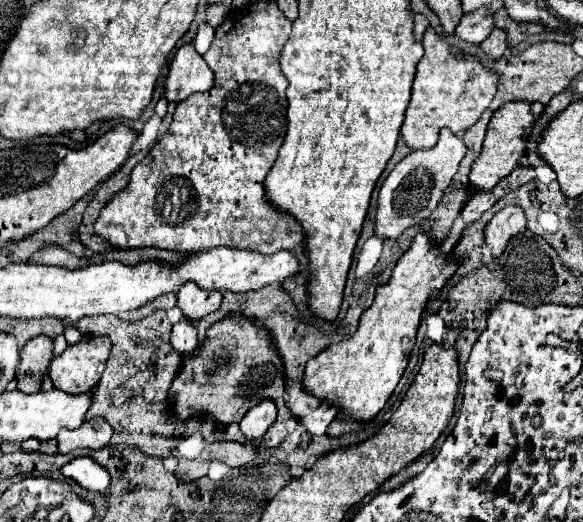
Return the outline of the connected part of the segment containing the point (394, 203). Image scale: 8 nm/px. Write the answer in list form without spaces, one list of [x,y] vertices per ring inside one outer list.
[[[443,128],[439,134],[439,142],[429,152],[411,152],[409,156],[405,156],[385,178],[379,190],[375,236],[383,240],[397,240],[407,228],[425,222],[431,216],[431,212],[437,208],[437,202],[441,200],[445,188],[455,176],[465,152],[467,146],[463,144],[463,140],[451,130]]]

